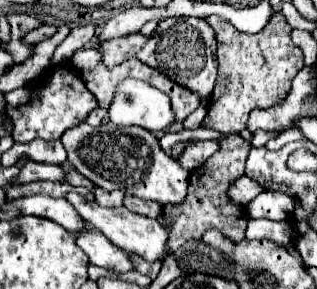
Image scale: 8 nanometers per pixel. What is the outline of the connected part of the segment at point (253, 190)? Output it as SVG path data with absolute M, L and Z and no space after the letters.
M246 175L234 180L228 188L228 198L234 202L234 204L240 204L240 206L248 206L258 194L262 192L262 186L252 180Z

